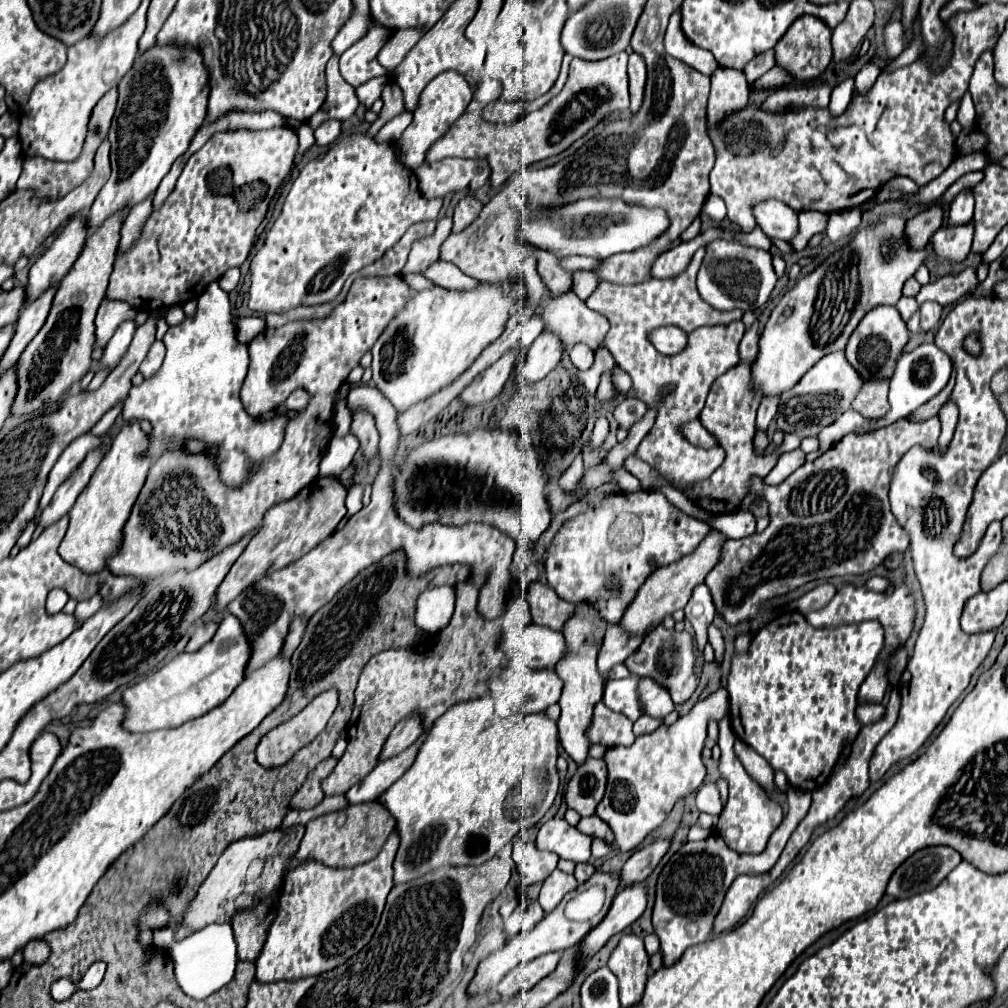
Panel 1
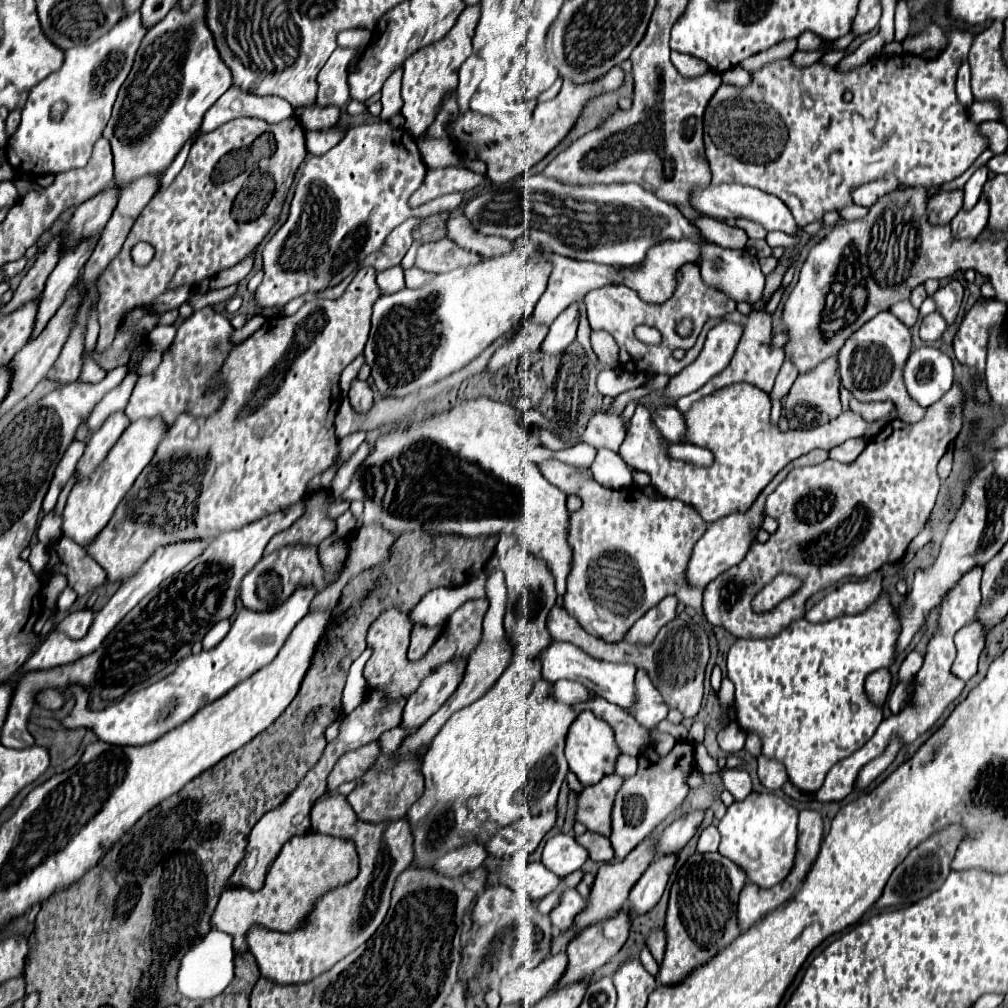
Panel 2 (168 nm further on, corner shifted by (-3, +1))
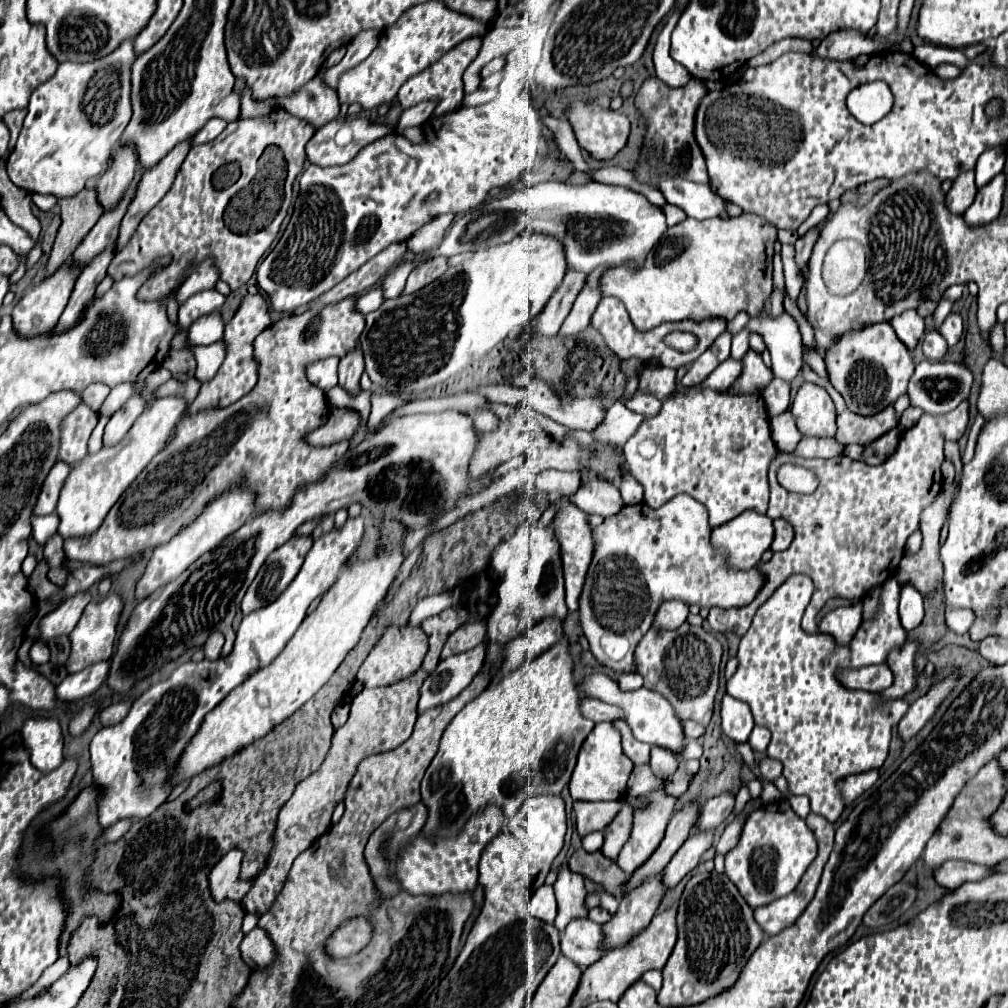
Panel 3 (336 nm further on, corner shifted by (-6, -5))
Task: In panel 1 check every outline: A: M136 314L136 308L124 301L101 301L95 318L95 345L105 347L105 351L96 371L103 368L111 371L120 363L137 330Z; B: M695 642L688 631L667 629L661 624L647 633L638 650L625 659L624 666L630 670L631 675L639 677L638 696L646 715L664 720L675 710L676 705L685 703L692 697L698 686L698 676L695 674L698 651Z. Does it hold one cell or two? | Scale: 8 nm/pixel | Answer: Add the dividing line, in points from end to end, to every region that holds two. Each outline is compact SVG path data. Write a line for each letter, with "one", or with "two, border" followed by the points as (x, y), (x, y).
A: two, border (133, 318), (130, 317), (124, 320), (112, 333), (105, 346)
B: two, border (639, 678), (650, 677), (655, 680), (667, 691), (675, 705)

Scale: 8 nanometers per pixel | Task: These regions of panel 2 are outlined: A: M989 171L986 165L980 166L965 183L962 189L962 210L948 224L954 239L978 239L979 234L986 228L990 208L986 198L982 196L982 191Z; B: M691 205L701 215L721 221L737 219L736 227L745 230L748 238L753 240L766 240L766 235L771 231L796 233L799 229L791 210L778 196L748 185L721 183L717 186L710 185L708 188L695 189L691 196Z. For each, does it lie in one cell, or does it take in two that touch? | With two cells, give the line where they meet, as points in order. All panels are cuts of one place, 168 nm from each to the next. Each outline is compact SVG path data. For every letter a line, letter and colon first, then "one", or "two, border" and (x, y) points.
A: two, border (981, 195), (969, 210), (962, 210)
B: two, border (737, 219), (740, 217), (751, 219), (767, 232)

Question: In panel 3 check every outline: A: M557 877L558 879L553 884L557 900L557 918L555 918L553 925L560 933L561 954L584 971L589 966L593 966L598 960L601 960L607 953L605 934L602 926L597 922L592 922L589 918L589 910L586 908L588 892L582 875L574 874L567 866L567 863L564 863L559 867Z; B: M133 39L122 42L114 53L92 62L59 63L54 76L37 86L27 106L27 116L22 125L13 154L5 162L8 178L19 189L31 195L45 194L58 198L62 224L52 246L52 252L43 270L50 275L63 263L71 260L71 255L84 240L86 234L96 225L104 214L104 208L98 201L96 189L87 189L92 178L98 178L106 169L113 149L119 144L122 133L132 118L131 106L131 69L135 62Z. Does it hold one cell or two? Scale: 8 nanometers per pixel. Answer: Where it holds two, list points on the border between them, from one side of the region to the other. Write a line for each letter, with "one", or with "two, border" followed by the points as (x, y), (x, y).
A: two, border (588, 917), (573, 919), (560, 934)
B: two, border (86, 189), (84, 188), (72, 196), (58, 199)

